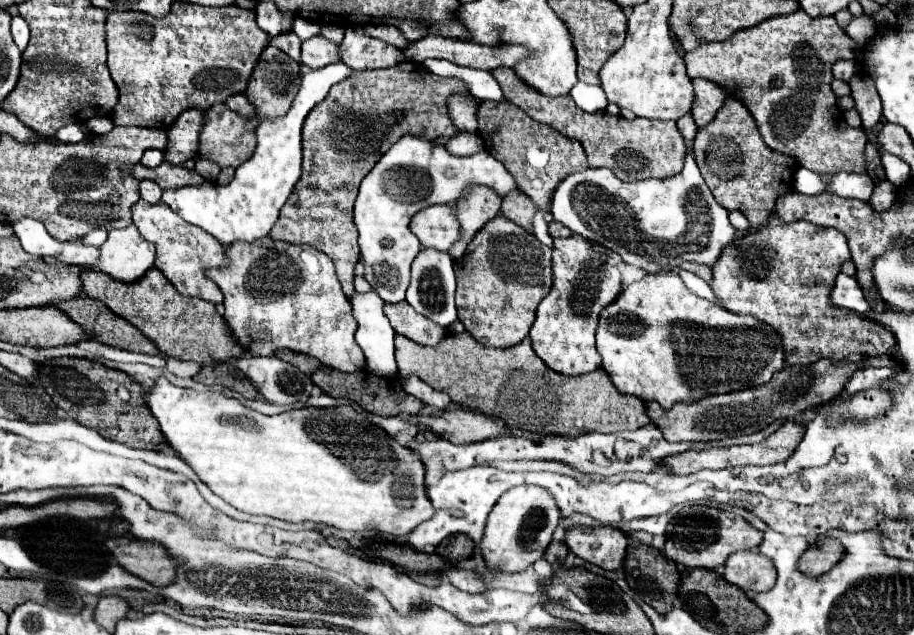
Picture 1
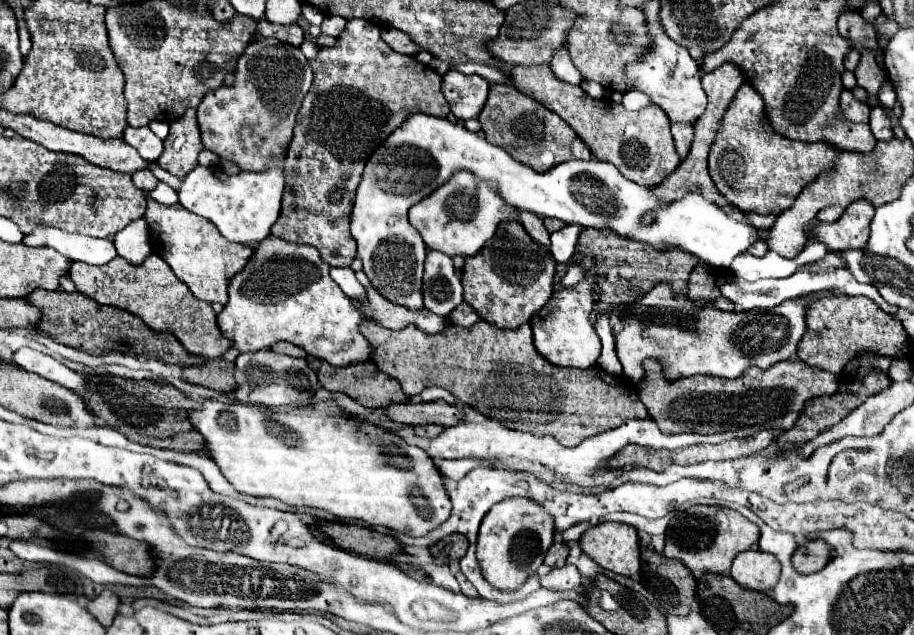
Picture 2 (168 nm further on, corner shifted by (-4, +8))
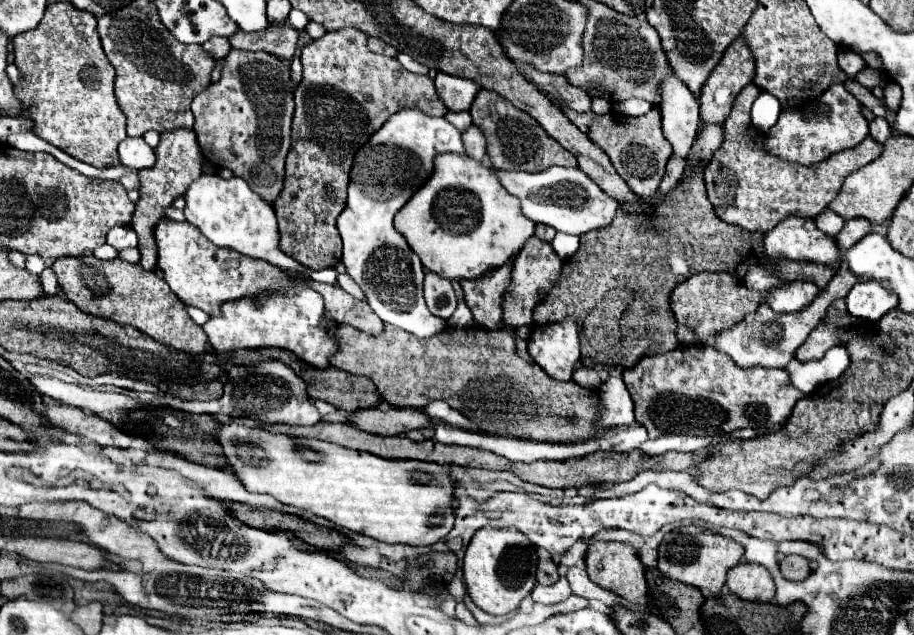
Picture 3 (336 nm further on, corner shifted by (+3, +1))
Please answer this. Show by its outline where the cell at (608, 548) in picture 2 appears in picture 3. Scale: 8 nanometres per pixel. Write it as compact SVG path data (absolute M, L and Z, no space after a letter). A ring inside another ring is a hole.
M594 542L588 548L588 554L586 554L586 568L588 568L588 576L594 584L626 598L628 602L640 602L648 592L646 578L644 578L644 564L640 562L636 552L628 544L622 544L622 542Z

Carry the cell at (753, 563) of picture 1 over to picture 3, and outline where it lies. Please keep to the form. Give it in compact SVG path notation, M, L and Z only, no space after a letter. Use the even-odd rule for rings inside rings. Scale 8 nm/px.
M738 564L728 572L726 586L732 594L748 602L770 602L774 598L774 580L770 572L758 564Z

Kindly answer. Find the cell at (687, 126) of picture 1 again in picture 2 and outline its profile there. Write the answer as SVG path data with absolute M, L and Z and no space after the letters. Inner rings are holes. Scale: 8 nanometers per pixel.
M671 123L671 133L677 145L677 153L685 159L693 141L693 123Z

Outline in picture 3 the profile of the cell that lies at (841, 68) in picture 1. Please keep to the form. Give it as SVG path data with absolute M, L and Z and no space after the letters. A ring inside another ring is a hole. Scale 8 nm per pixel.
M840 50L838 52L838 64L850 78L854 78L860 70L866 68L866 62L862 60L862 56L852 52L852 50Z

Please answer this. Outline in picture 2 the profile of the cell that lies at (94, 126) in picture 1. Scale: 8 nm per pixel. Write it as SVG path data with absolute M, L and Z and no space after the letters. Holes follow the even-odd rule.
M127 126L124 130L123 139L133 145L139 155L147 161L157 161L159 155L163 153L163 141L149 129L149 127L139 127L139 129L133 129L131 126Z

